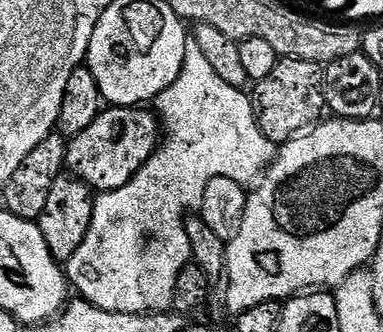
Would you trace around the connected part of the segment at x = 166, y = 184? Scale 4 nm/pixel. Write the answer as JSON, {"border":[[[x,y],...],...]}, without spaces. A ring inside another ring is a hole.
{"border":[[[189,40],[185,44],[185,55],[183,56],[183,68],[175,80],[175,84],[167,87],[157,99],[155,99],[155,113],[159,119],[159,125],[164,131],[163,137],[158,145],[157,151],[139,168],[139,172],[123,188],[112,190],[106,194],[98,193],[93,200],[93,215],[91,216],[91,228],[87,228],[87,237],[83,239],[83,244],[79,244],[75,256],[67,263],[67,277],[69,285],[74,291],[77,290],[82,299],[95,308],[103,308],[107,312],[123,312],[124,314],[159,314],[168,311],[173,304],[175,296],[175,280],[179,280],[179,272],[190,265],[193,257],[191,240],[187,240],[185,231],[185,219],[190,212],[196,211],[203,200],[203,192],[207,192],[207,184],[219,176],[227,176],[231,180],[242,184],[253,184],[260,179],[261,175],[269,169],[273,159],[277,157],[278,147],[263,132],[257,123],[257,111],[253,108],[252,97],[246,93],[242,87],[226,84],[223,79],[211,68],[211,63],[203,56],[203,51],[199,49],[199,44]]]}

